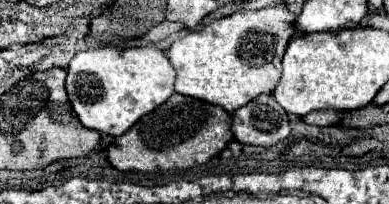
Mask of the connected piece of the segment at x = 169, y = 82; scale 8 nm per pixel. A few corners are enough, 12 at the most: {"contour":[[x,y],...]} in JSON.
{"contour":[[93,48],[67,68],[85,128],[121,136],[171,98],[163,50]]}

